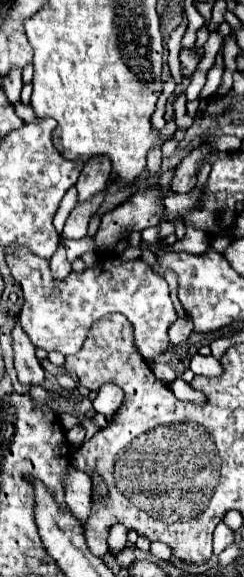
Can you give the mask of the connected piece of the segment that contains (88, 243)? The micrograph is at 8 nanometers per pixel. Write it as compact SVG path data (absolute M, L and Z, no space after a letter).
M86 236L79 240L66 239L64 241L67 259L72 263L80 255L93 251L94 249L94 240L92 237Z

